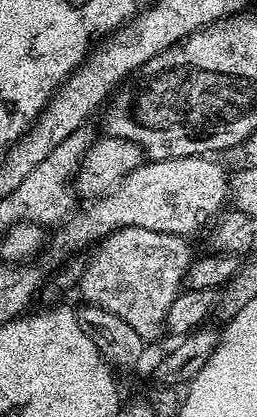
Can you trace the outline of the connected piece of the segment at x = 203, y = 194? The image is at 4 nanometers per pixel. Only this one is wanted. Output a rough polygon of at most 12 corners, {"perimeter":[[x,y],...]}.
{"perimeter":[[207,155],[144,160],[58,226],[63,253],[126,225],[184,239],[229,201]]}

